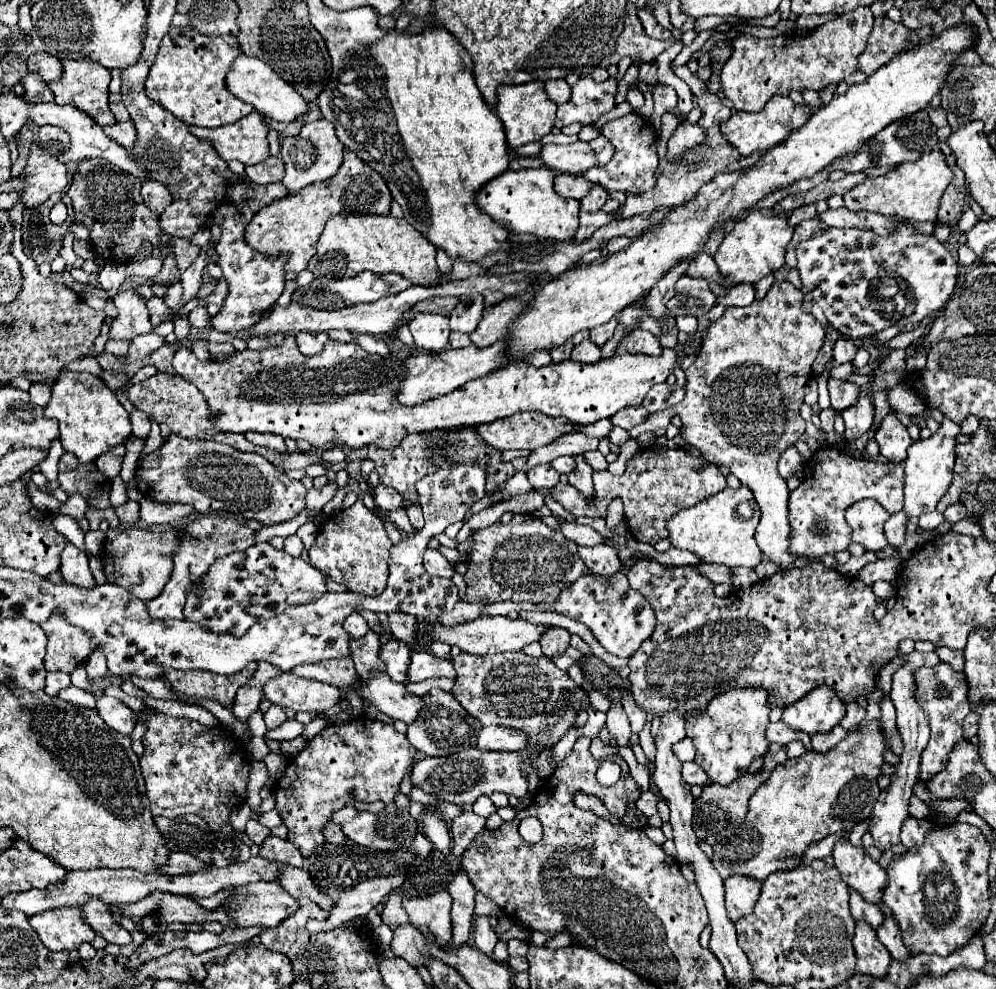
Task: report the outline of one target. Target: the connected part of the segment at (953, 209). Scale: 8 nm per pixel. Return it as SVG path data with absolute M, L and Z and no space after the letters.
M948 161L948 165L954 171L954 181L948 185L946 193L942 195L942 205L940 205L940 211L938 211L938 219L942 223L952 225L964 209L968 189L966 189L966 179L962 175L962 169L958 169L954 161Z

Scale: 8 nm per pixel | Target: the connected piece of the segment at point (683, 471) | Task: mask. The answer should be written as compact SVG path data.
M646 449L642 453L636 453L626 467L626 473L622 477L610 475L608 471L596 471L602 473L602 485L606 489L594 493L594 501L584 501L584 497L572 487L558 483L552 489L552 497L572 515L588 515L588 517L606 517L606 507L612 499L622 499L624 503L624 515L632 529L634 539L642 543L656 545L660 539L668 537L666 523L668 519L678 513L680 509L688 509L728 487L726 477L716 465L706 463L702 457L694 457L692 453L684 449Z

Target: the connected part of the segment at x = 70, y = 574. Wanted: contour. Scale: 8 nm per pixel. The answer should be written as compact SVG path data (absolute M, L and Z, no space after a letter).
M68 543L66 549L62 551L60 573L62 573L62 579L70 585L78 585L86 589L96 587L96 581L88 569L88 555L82 553L78 547L74 547L72 543Z

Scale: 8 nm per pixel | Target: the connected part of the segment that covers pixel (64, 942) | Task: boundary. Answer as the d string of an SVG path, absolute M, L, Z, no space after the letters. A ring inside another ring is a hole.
M78 907L50 909L32 915L28 921L42 945L50 951L74 951L82 943L92 943L96 937L96 933L82 921Z

